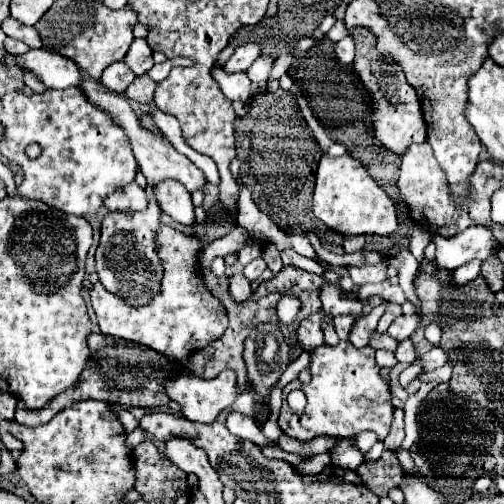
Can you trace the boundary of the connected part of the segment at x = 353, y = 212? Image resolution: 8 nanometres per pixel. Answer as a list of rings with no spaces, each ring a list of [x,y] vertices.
[[[324,154],[316,172],[316,188],[314,188],[314,214],[328,228],[344,236],[358,234],[378,234],[388,236],[396,230],[396,206],[388,198],[388,194],[370,178],[366,168],[356,162],[352,156],[332,158]]]

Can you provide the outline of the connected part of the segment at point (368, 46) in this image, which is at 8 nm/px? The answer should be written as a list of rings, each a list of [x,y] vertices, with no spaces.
[[[354,28],[350,36],[356,42],[356,58],[354,58],[354,72],[358,74],[362,86],[370,94],[372,100],[372,130],[376,140],[390,152],[402,156],[408,152],[412,144],[420,144],[426,140],[426,124],[422,120],[422,110],[414,88],[406,82],[406,76],[394,60],[388,60],[376,48],[376,36],[366,28]]]

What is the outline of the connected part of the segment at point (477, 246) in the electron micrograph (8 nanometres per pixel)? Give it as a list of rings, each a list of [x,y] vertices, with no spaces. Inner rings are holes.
[[[484,226],[466,228],[464,232],[450,238],[434,236],[434,244],[436,244],[436,264],[448,270],[456,270],[472,258],[486,260],[494,256],[500,248],[496,244],[496,238],[492,236],[492,230]]]

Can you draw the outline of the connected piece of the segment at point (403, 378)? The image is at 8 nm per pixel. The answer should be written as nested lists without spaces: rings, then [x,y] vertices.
[[[418,359],[418,361],[414,362],[413,365],[410,365],[399,375],[400,384],[403,387],[406,387],[415,378],[415,376],[417,376],[418,372],[420,371],[422,371],[422,365]]]

